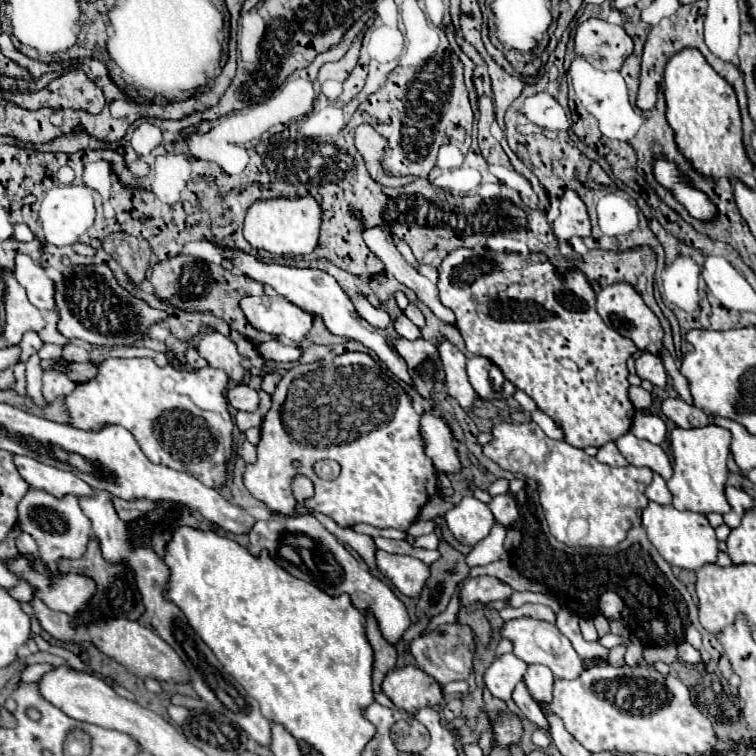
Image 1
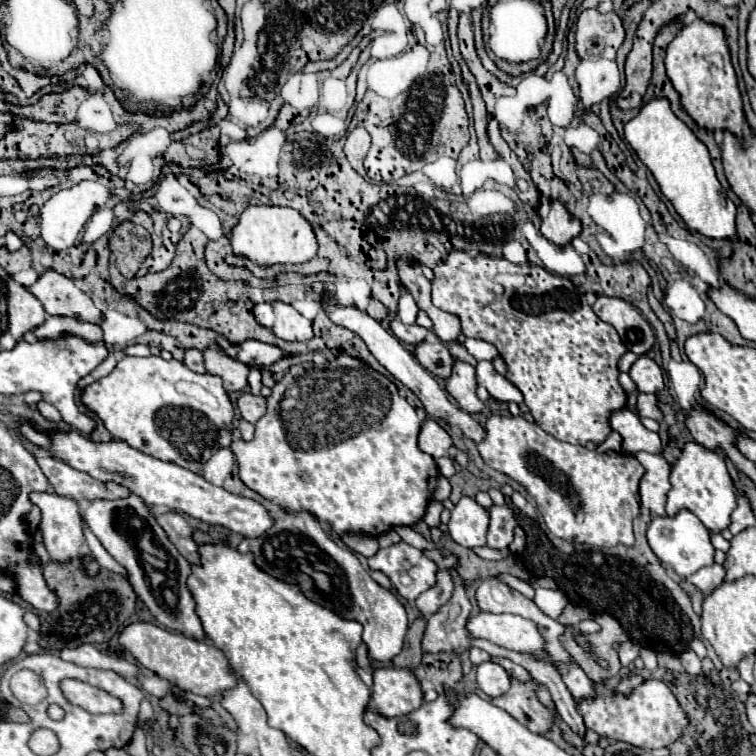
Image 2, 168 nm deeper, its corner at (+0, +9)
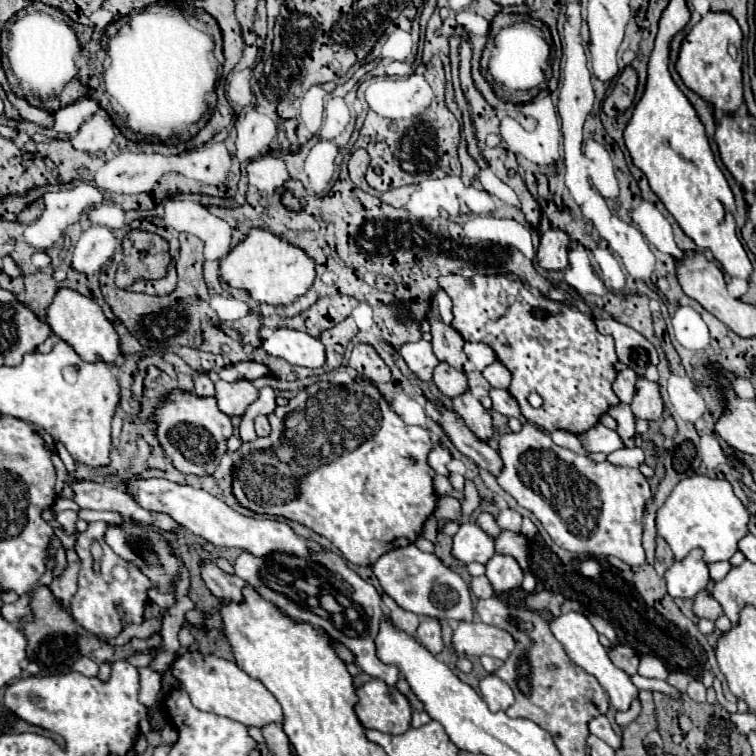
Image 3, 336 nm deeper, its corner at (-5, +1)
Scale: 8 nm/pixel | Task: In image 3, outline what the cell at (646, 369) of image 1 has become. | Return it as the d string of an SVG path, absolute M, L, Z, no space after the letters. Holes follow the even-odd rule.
M638 379L636 381L636 393L634 393L634 399L630 403L630 409L638 419L644 419L648 423L658 421L662 417L662 411L664 411L660 391L658 391L658 383Z

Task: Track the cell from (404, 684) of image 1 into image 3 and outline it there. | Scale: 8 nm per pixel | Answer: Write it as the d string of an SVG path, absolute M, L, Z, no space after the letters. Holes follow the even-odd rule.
M374 679L358 687L356 695L358 703L354 705L354 713L362 727L392 735L400 735L410 729L410 703L396 687L388 691L384 683Z

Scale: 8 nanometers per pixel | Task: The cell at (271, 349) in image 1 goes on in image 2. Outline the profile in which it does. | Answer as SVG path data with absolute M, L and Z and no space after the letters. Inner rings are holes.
M247 339L241 343L241 351L237 353L237 359L243 361L245 365L257 365L257 367L267 367L273 365L283 357L283 349L277 345L269 345L257 339Z

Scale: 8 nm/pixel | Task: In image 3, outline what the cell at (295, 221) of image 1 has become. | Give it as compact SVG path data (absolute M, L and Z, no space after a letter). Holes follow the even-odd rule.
M252 229L248 237L220 261L220 279L230 287L244 289L252 299L266 305L290 305L308 293L314 283L314 261L298 247L282 241L264 229Z

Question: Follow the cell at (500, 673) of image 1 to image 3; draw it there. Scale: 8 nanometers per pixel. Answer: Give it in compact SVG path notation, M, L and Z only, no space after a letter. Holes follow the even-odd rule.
M488 675L480 681L480 693L488 703L490 711L506 711L514 703L512 689L502 679L496 679L494 675Z

